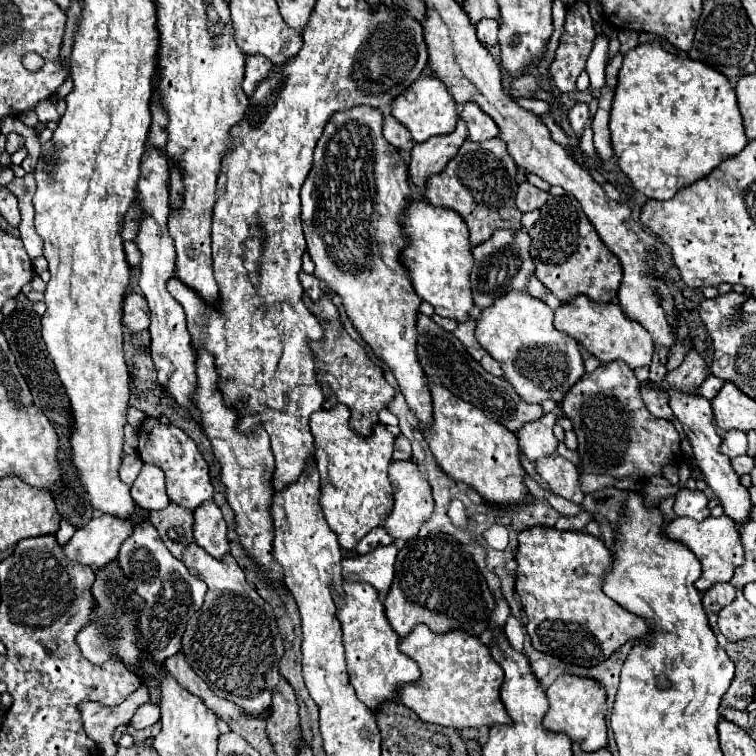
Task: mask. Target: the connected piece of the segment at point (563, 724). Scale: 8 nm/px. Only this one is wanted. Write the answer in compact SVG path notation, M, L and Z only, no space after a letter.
M558 676L558 680L546 690L550 708L544 716L544 728L548 732L562 732L572 742L578 742L584 752L594 752L608 746L608 726L606 726L606 690L598 682L580 676Z

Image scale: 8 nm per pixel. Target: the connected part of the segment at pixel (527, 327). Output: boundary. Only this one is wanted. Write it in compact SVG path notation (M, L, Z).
M508 292L490 308L482 310L476 324L476 340L500 362L506 382L514 386L524 402L562 402L568 390L584 376L584 358L578 350L578 342L558 332L554 328L554 312L542 300L526 292Z

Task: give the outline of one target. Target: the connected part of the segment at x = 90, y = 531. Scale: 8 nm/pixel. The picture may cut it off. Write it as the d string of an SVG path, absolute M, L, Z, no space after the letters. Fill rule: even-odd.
M104 514L92 518L84 528L76 530L62 550L72 562L102 568L118 556L118 550L128 534L132 534L132 522Z

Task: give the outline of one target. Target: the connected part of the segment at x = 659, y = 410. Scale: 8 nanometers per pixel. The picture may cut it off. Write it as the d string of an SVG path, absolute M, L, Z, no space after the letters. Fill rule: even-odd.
M648 382L642 384L642 400L646 404L646 408L656 416L656 418L672 418L672 410L668 406L668 398L664 398L664 394L660 394L658 390L650 388Z

